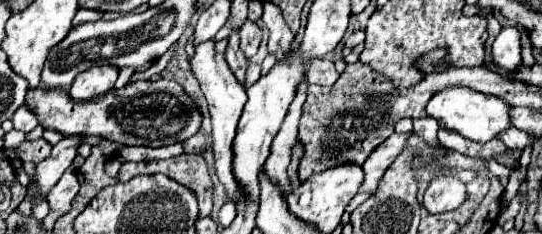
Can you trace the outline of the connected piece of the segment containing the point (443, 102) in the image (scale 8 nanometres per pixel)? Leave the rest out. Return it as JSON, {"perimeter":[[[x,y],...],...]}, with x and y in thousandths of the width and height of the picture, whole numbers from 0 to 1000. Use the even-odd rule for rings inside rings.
{"perimeter":[[[843,368],[810,385],[810,402],[799,402],[795,436],[788,436],[788,496],[803,504],[825,556],[836,556],[873,607],[902,607],[921,564],[928,564],[943,538],[935,436],[928,436],[917,410],[899,410],[899,402],[876,393],[869,376],[843,376]]]}

